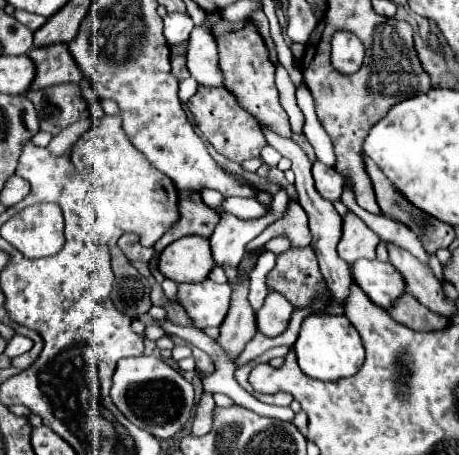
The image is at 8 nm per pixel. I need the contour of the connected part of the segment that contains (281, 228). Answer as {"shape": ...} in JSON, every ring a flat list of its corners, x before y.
{"shape":[[289,201,289,207,287,207,285,217,279,219,279,221,275,221,275,223,271,223,257,239,253,239,247,245,247,251,255,249,255,247,257,249,263,247,273,237,287,237,293,247,311,245,313,237,311,237,311,231,309,231,307,213,303,211,303,207,297,201]]}

